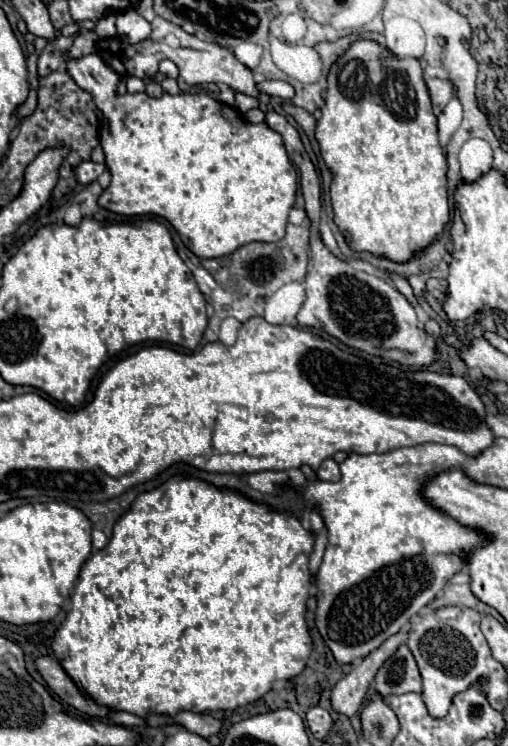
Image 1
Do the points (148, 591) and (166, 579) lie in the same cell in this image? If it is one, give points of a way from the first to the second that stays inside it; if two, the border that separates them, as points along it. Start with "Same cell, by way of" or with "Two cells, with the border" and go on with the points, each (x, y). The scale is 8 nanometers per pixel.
Same cell, by way of (153, 580)

